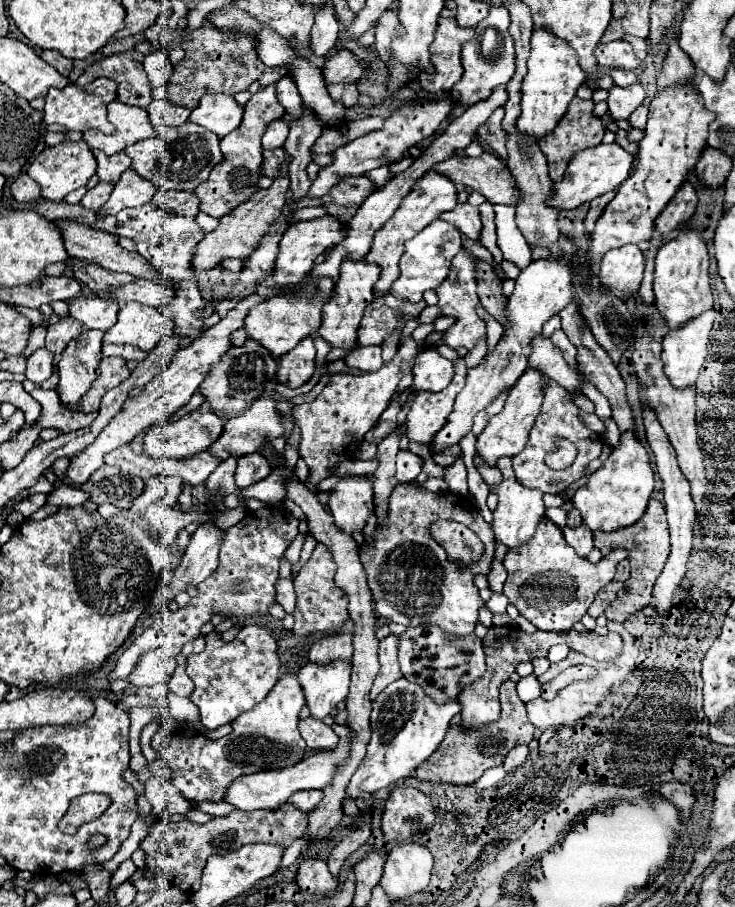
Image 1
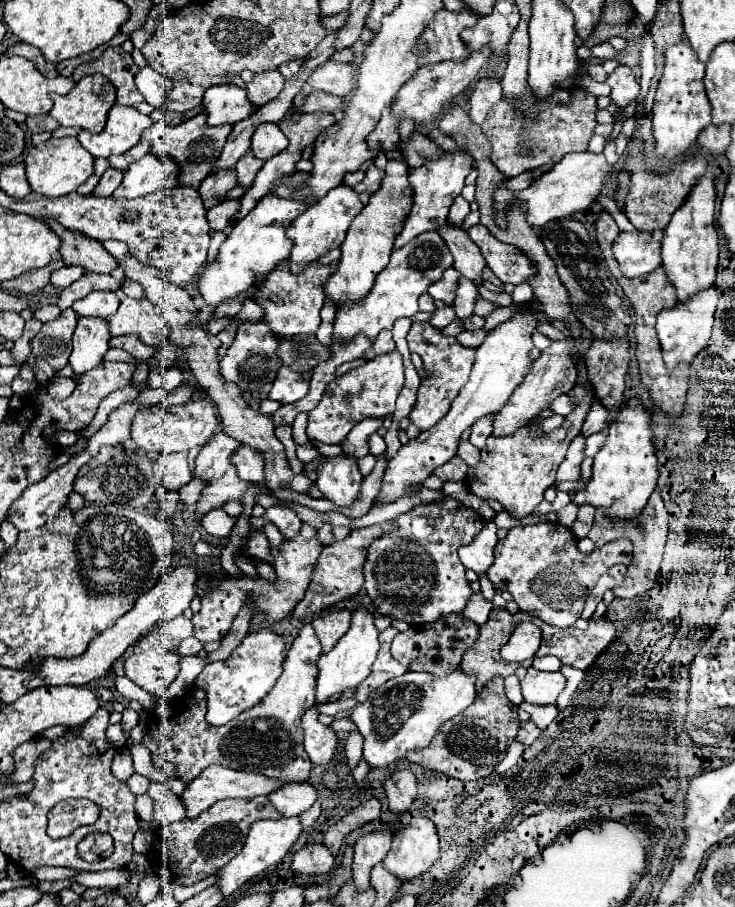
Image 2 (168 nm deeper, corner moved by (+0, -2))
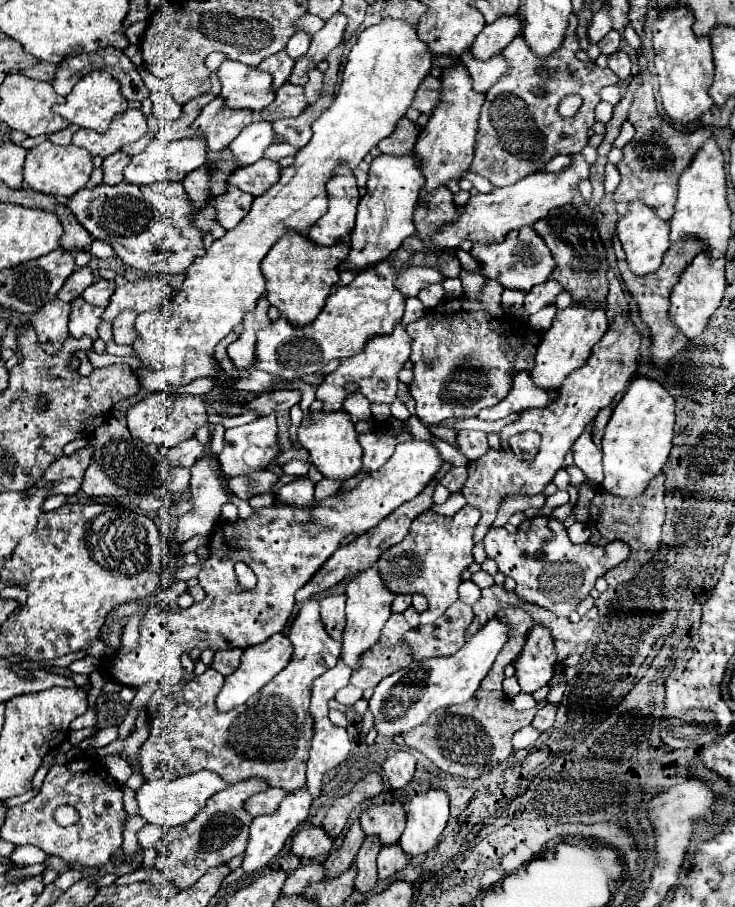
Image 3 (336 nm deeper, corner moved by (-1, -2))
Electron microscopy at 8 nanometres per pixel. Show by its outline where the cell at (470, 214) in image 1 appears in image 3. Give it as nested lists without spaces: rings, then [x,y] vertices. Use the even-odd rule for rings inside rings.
[[[523,226],[509,232],[501,244],[475,242],[471,248],[471,256],[479,262],[481,274],[485,278],[493,278],[501,282],[505,288],[521,290],[521,292],[529,292],[533,286],[549,280],[555,266],[553,256],[549,254],[549,248],[545,246],[545,242],[541,242],[541,236],[531,226]]]

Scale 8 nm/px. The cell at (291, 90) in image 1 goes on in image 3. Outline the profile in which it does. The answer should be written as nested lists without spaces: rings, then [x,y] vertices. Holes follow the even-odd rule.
[[[297,30],[297,32],[293,34],[293,38],[289,40],[289,44],[287,44],[287,54],[289,54],[293,60],[301,58],[301,54],[305,54],[307,48],[309,48],[311,38],[313,38],[313,36],[311,36],[309,32],[305,32],[305,30]]]

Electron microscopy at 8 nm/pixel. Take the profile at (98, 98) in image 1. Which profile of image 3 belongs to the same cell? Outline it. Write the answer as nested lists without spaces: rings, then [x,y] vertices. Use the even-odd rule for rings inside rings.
[[[93,70],[87,76],[83,76],[71,90],[71,94],[65,98],[63,104],[55,104],[53,112],[69,120],[71,124],[77,124],[81,128],[91,128],[95,132],[105,132],[111,124],[111,120],[127,110],[127,100],[121,94],[119,82],[105,70]]]

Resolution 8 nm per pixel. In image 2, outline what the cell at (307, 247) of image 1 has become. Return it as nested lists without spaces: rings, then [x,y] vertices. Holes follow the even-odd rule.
[[[338,186],[338,188],[332,188],[324,198],[320,198],[316,206],[300,214],[300,218],[296,218],[292,226],[288,226],[288,238],[292,238],[292,254],[288,258],[290,272],[300,274],[300,270],[304,270],[308,264],[316,262],[320,256],[324,256],[332,248],[338,248],[344,242],[344,236],[352,220],[356,218],[356,214],[360,214],[362,208],[364,208],[362,202],[358,200],[356,192],[350,186]]]

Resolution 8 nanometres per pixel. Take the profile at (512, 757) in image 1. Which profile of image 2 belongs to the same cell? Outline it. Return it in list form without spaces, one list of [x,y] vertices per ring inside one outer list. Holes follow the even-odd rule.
[[[522,722],[516,740],[518,740],[520,744],[524,744],[524,746],[530,746],[538,736],[540,736],[540,728],[538,728],[534,722]]]

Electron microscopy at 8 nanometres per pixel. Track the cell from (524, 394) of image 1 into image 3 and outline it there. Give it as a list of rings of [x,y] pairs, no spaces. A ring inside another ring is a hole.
[[[607,300],[605,306],[593,306],[593,302],[585,302],[585,306],[577,306],[577,302],[571,302],[565,310],[557,312],[557,316],[553,318],[553,326],[543,334],[543,340],[537,346],[537,354],[535,354],[535,370],[531,378],[539,388],[543,390],[559,388],[573,370],[585,364],[585,360],[591,354],[591,348],[603,338],[605,330],[609,328],[605,310],[607,310]]]

